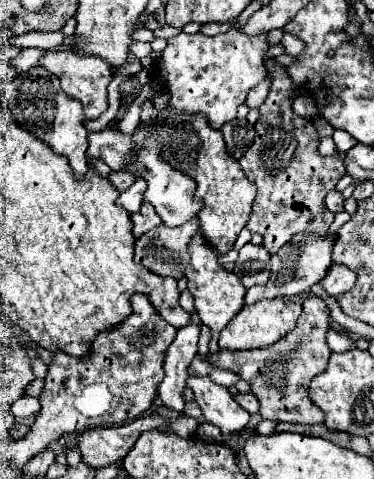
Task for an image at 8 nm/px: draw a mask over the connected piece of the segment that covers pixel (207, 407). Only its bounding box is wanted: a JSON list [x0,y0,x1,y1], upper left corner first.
[187,375,249,441]

